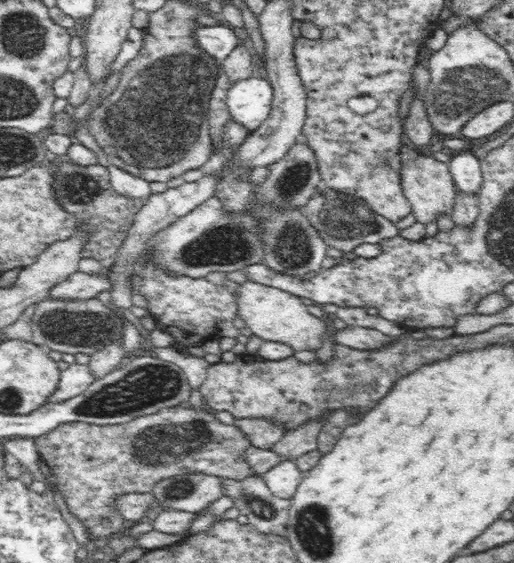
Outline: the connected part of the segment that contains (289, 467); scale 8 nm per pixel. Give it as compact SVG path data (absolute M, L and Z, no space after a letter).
M286 460L263 473L260 478L273 496L281 500L290 500L294 497L303 476L294 460Z

